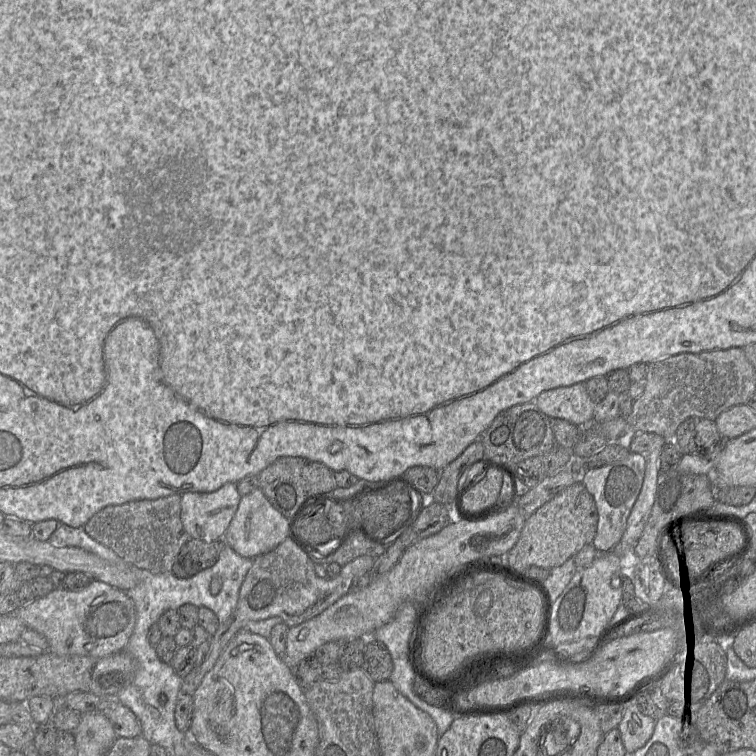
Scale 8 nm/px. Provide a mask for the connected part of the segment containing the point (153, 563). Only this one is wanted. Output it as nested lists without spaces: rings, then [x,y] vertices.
[[[179,494],[106,506],[83,528],[92,539],[110,548],[127,564],[152,573],[171,572],[175,558],[190,539],[181,522]]]

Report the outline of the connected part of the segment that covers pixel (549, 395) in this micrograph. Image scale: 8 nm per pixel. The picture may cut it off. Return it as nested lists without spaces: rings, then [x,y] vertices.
[[[584,383],[543,391],[534,403],[548,417],[564,419],[575,425],[590,424],[596,405]]]

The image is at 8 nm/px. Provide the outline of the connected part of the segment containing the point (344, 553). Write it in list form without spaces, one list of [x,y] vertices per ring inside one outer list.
[[[356,530],[349,533],[334,552],[308,552],[308,555],[314,563],[338,563],[340,566],[345,566],[359,556],[377,558],[385,552],[386,548],[387,545],[377,542],[374,537],[366,536],[362,531]]]

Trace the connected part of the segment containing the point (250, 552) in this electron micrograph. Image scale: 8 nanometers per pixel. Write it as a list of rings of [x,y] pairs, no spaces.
[[[258,487],[241,496],[237,511],[224,534],[223,541],[240,556],[254,559],[273,550],[288,536],[292,538],[290,521],[270,504]]]

